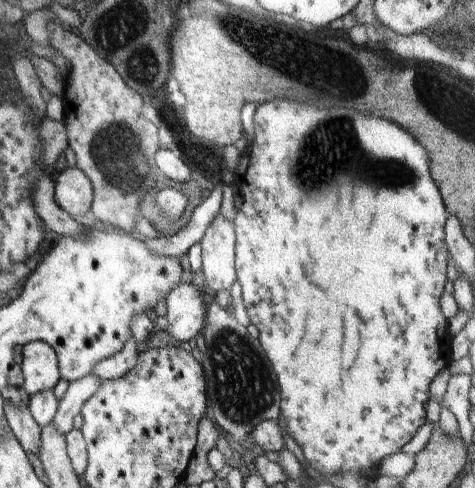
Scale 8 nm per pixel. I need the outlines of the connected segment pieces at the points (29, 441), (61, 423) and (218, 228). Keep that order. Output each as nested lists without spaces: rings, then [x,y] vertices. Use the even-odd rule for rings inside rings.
[[[4,401],[4,412],[10,429],[25,452],[37,455],[40,449],[41,429],[27,406],[14,407]]]
[[[89,375],[69,384],[68,391],[59,401],[56,415],[52,420],[55,430],[62,437],[73,430],[74,418],[81,413],[84,402],[96,393],[100,381],[97,377]]]
[[[219,216],[208,226],[202,240],[200,240],[200,248],[202,248],[202,271],[199,273],[200,282],[204,288],[210,293],[218,293],[230,291],[232,285],[236,281],[235,276],[235,231],[234,226],[224,216]]]

